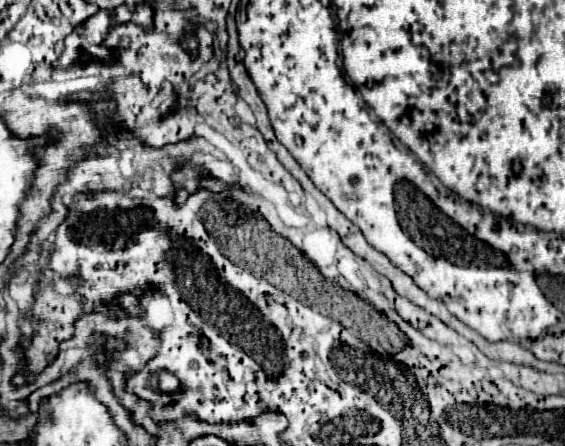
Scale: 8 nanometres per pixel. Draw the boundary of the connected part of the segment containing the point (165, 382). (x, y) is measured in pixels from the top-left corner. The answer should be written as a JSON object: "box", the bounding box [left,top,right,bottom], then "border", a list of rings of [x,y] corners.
{"box":[157,371,183,393],"border":[[[157,371],[157,391],[159,393],[177,393],[177,391],[183,391],[183,385],[179,381],[179,377],[171,371]]]}

